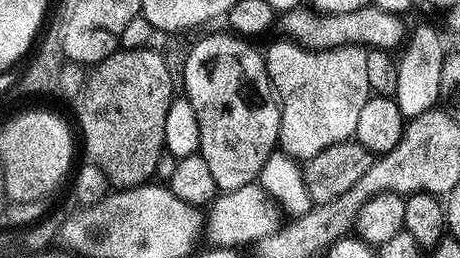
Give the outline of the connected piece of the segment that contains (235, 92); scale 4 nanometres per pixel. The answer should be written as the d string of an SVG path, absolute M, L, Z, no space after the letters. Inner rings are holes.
M233 33L206 34L186 54L180 86L200 120L200 152L219 191L255 185L264 160L275 153L282 127L282 107L266 71L261 49Z

